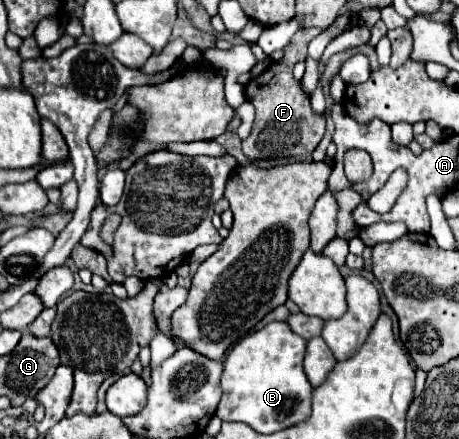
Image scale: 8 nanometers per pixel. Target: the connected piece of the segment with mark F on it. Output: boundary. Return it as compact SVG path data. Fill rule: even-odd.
M306 28L298 30L288 46L284 48L284 58L280 62L272 62L260 76L250 78L244 86L244 94L248 102L256 108L256 118L252 132L246 140L242 140L242 150L250 160L270 158L270 156L302 156L312 154L314 148L320 144L326 128L326 120L320 114L312 112L310 96L304 92L300 80L292 76L292 68L298 60L306 60L306 46L308 42L318 36L320 28ZM304 150L304 152L300 152Z

